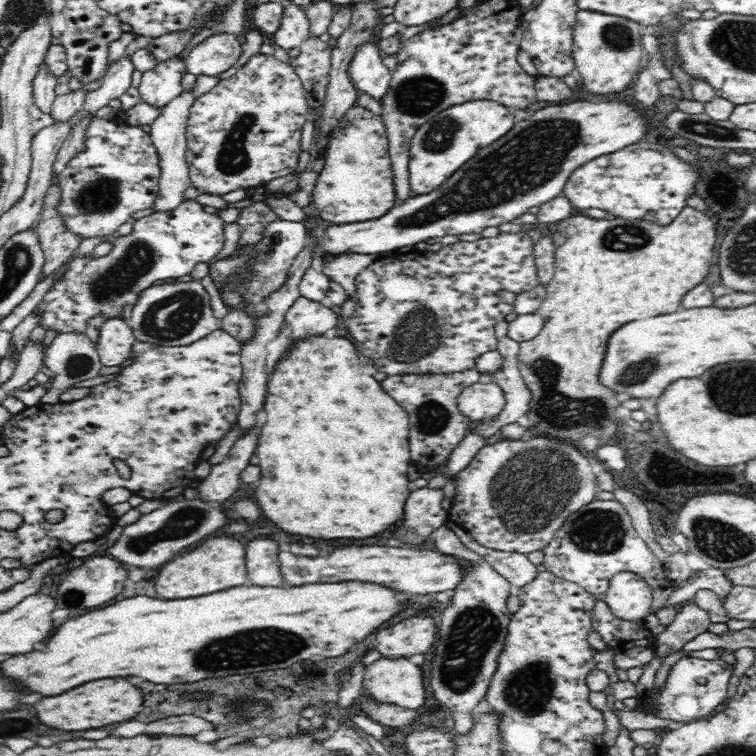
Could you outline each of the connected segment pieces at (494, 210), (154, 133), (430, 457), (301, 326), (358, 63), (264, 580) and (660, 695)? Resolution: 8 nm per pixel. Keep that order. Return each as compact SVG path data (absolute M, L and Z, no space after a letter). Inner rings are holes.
M572 102L572 104L549 106L531 113L530 118L518 122L506 136L490 144L488 148L476 154L469 162L458 169L444 184L432 192L418 194L394 205L384 216L372 220L331 225L318 238L318 248L314 254L315 264L328 253L360 253L388 255L403 246L425 242L429 238L476 234L490 226L500 226L506 222L515 222L521 214L532 206L540 206L561 195L564 183L571 171L584 166L586 162L603 155L616 153L626 146L638 143L646 134L646 116L634 110L635 105L623 102Z
M197 74L196 84L190 90L183 90L176 99L163 106L159 116L152 122L149 132L152 144L155 146L158 167L160 167L159 195L156 197L154 207L156 211L165 211L179 205L184 199L184 190L192 185L187 164L187 120L190 108L194 102L204 94L211 92L221 82L220 75Z
M474 369L456 374L403 374L387 376L380 382L388 394L404 406L410 416L409 453L419 472L431 471L447 461L450 451L473 428L473 423L457 407L457 396L482 376Z
M300 295L294 305L284 314L285 322L291 326L291 340L311 334L324 334L326 330L342 327L338 309L327 302L315 302Z
M364 42L356 46L356 52L348 66L348 76L352 85L360 93L368 93L380 102L388 91L392 73L382 63L381 49L375 42Z
M252 540L246 544L248 582L254 586L280 586L278 570L278 544L274 540Z
M684 657L674 664L662 686L655 686L655 691L648 690L643 694L641 702L638 702L639 708L660 720L671 720L671 727L706 717L726 698L733 670L734 664L721 657L715 660Z

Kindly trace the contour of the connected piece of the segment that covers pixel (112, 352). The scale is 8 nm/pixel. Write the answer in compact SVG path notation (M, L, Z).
M108 318L98 330L95 342L102 366L119 366L130 354L135 336L120 318Z

